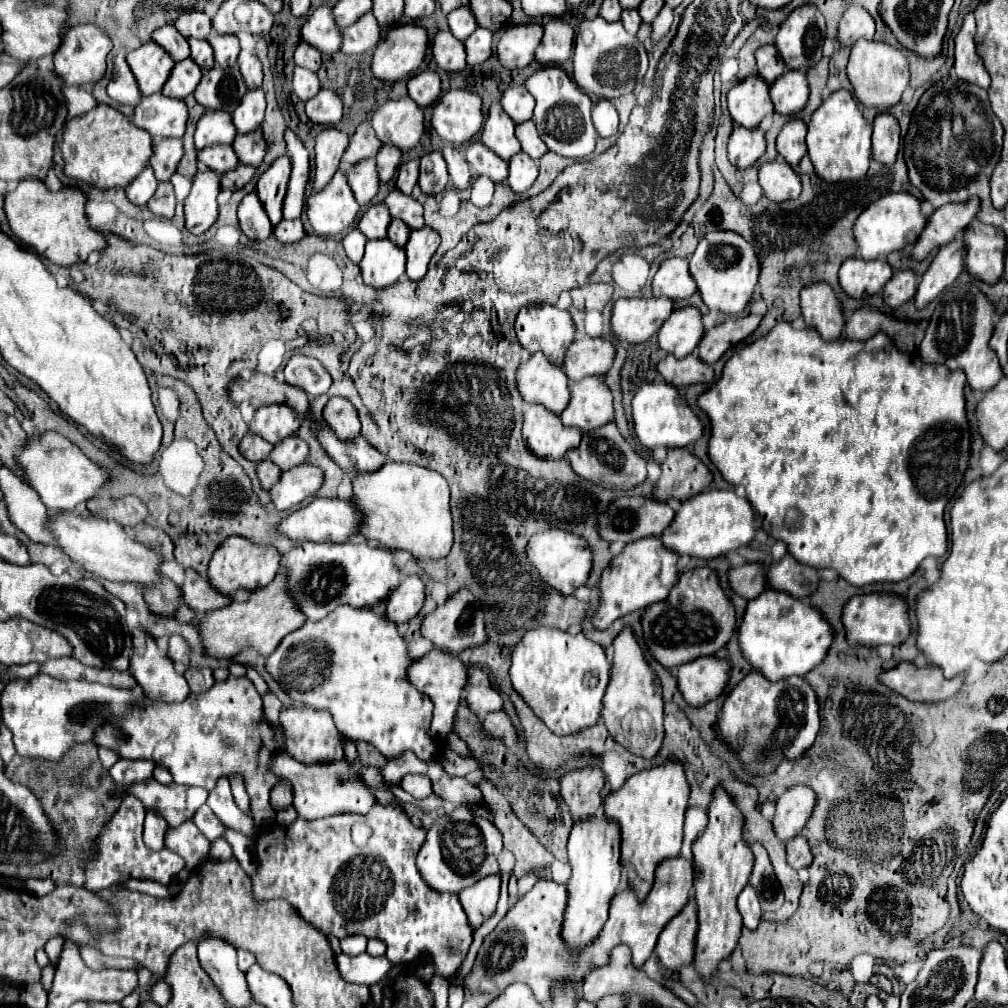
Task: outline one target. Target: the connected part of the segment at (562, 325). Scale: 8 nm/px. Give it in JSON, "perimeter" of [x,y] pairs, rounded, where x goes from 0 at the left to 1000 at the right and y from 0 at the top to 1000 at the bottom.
{"perimeter":[[[529,302],[515,308],[511,317],[511,329],[513,329],[515,341],[525,351],[539,349],[545,355],[545,359],[549,359],[551,363],[557,363],[561,355],[561,347],[564,345],[564,339],[568,339],[570,323],[563,308],[555,308],[553,304],[545,304],[545,302]]]}

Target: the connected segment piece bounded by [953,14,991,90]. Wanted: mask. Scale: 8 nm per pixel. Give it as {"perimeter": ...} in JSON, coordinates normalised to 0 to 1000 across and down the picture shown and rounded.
{"perimeter":[[[959,14],[953,32],[947,38],[947,73],[951,79],[955,81],[965,81],[973,87],[981,87],[983,79],[979,69],[975,67],[975,62],[971,58],[971,54],[967,52],[967,16]]]}

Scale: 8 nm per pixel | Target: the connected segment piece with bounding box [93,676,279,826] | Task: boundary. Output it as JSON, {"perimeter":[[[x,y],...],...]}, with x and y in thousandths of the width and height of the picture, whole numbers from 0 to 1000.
{"perimeter":[[[229,671],[223,677],[213,677],[213,681],[201,688],[188,688],[188,692],[178,698],[136,694],[120,712],[108,710],[100,720],[96,720],[92,728],[94,728],[92,736],[96,740],[116,746],[118,752],[128,752],[128,754],[144,752],[144,754],[152,754],[156,760],[166,762],[174,778],[199,780],[203,784],[211,784],[217,770],[227,770],[231,766],[241,768],[243,782],[249,792],[249,806],[251,806],[253,817],[255,819],[269,817],[267,786],[271,778],[277,776],[277,772],[273,768],[267,768],[267,754],[273,748],[275,738],[271,734],[271,722],[265,718],[261,710],[259,692],[253,681],[247,677],[247,673]]]}

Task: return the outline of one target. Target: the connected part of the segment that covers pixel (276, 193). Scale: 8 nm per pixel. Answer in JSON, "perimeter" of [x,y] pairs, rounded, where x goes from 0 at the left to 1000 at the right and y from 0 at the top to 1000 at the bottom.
{"perimeter":[[[281,155],[281,157],[275,157],[255,179],[253,190],[259,198],[259,202],[263,204],[263,210],[271,224],[275,224],[275,220],[279,220],[279,216],[281,216],[279,204],[281,204],[287,173],[289,173],[289,161],[285,155]]]}

